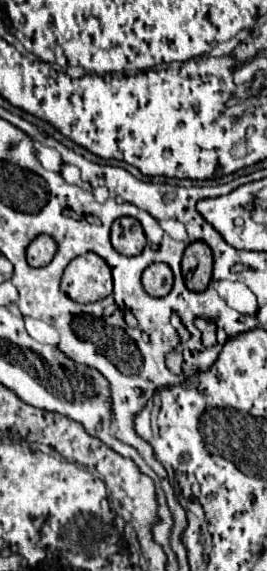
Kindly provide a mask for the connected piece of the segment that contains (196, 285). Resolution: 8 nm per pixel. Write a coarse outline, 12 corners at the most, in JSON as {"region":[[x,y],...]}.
{"region":[[192,242],[182,256],[182,276],[200,292],[212,280],[212,250]]}

